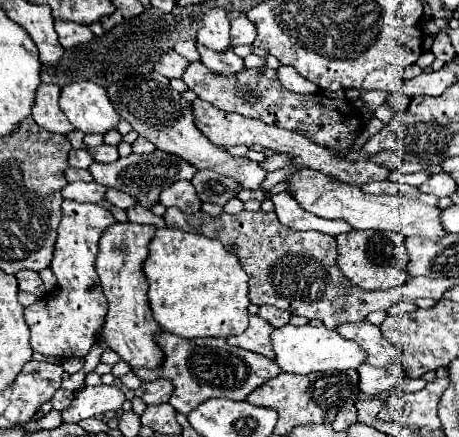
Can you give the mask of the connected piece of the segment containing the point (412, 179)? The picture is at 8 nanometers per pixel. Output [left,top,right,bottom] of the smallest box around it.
[389,170,431,186]

